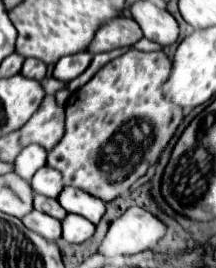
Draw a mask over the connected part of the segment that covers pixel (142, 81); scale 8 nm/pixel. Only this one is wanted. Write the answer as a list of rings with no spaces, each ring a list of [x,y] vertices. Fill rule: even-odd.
[[[132,47],[122,57],[106,63],[84,87],[70,95],[66,101],[66,133],[48,153],[48,165],[62,173],[64,185],[74,185],[102,201],[112,201],[124,195],[148,171],[148,167],[158,161],[162,149],[184,119],[182,107],[170,103],[164,95],[164,83],[170,77],[170,67],[172,63],[162,51],[144,53]]]

